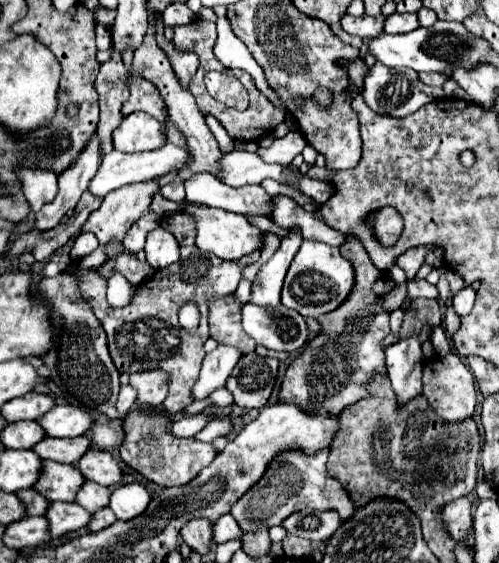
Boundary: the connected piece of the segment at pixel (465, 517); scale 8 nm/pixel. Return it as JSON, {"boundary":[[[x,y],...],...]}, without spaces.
{"boundary":[[[463,496],[457,498],[455,502],[447,502],[447,506],[443,506],[443,526],[445,532],[457,542],[457,540],[467,540],[469,538],[469,528],[471,528],[471,502]]]}

